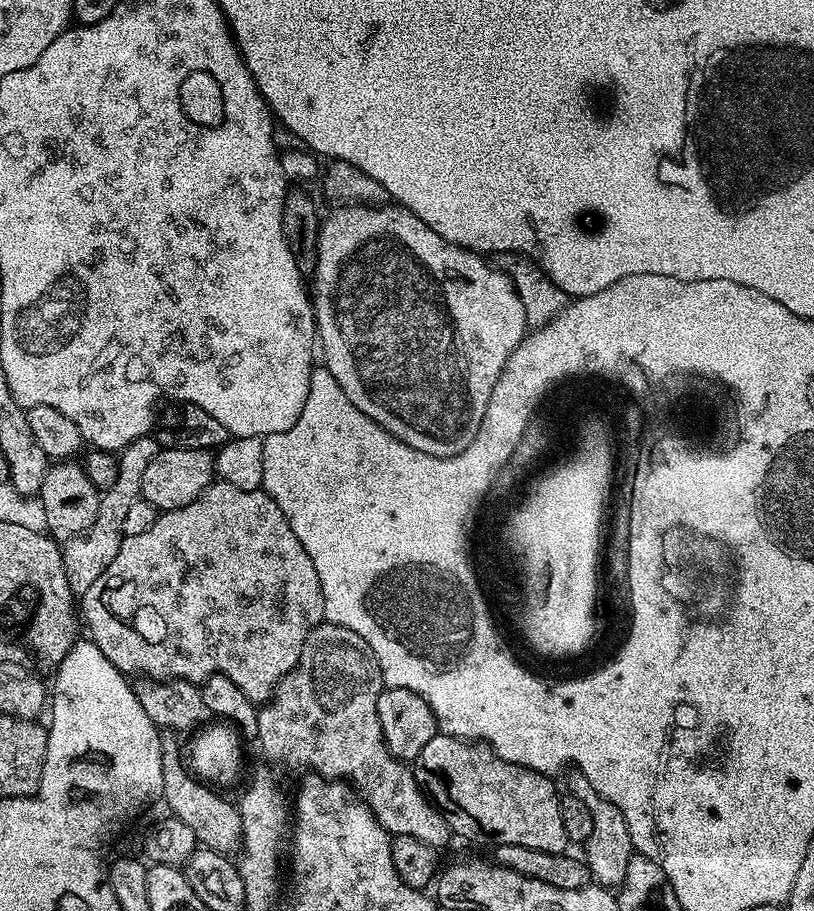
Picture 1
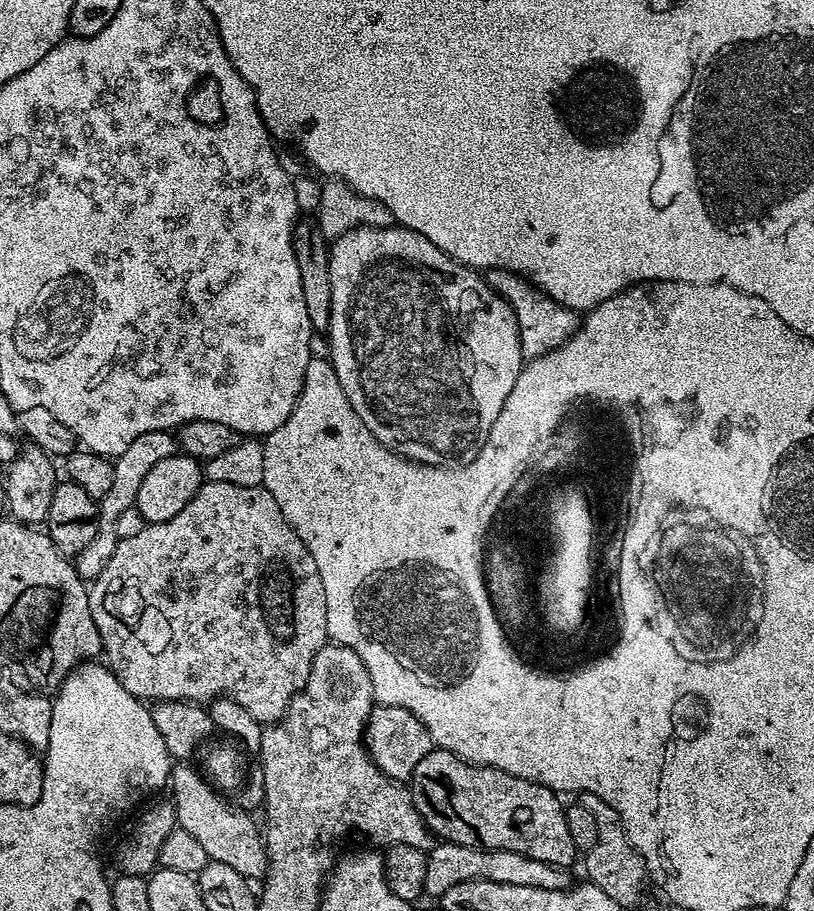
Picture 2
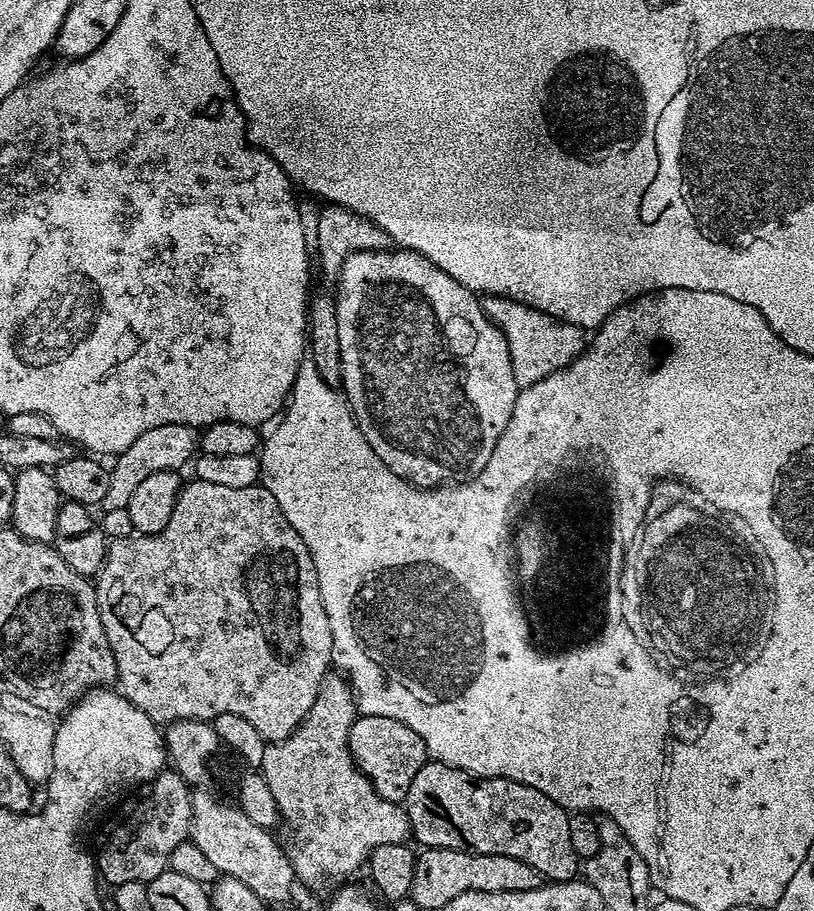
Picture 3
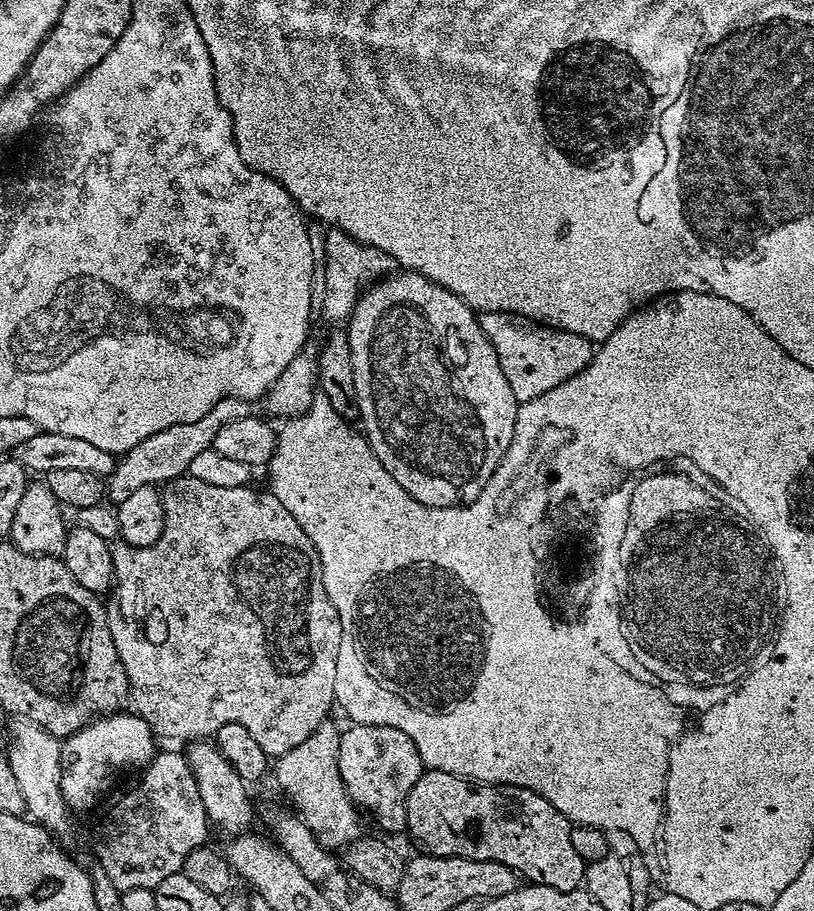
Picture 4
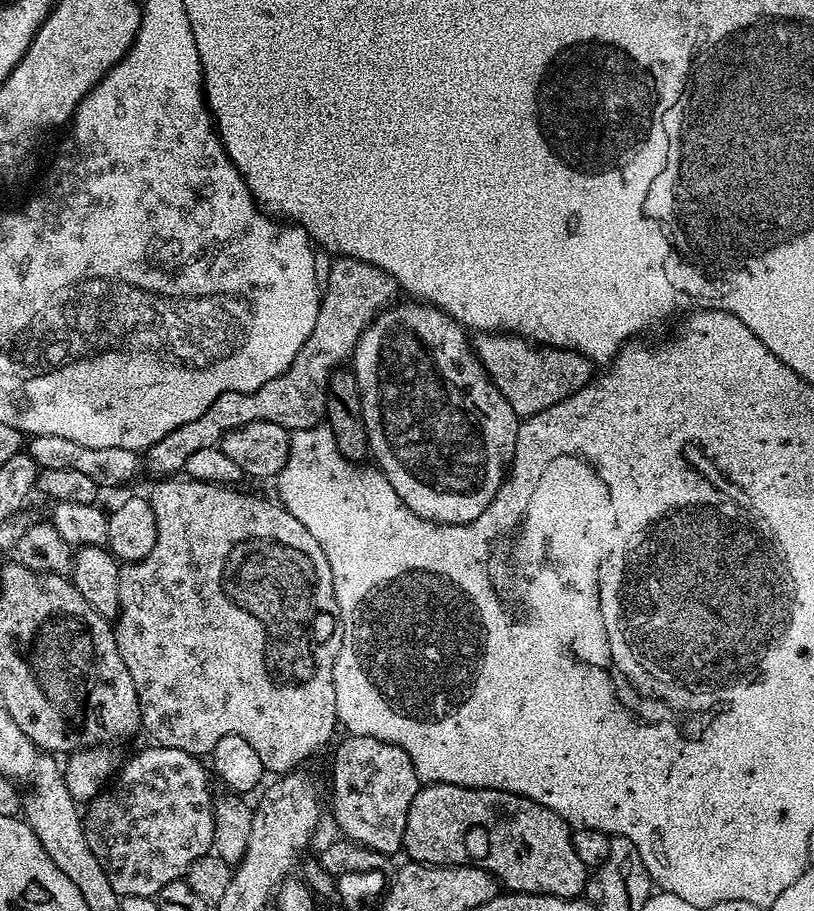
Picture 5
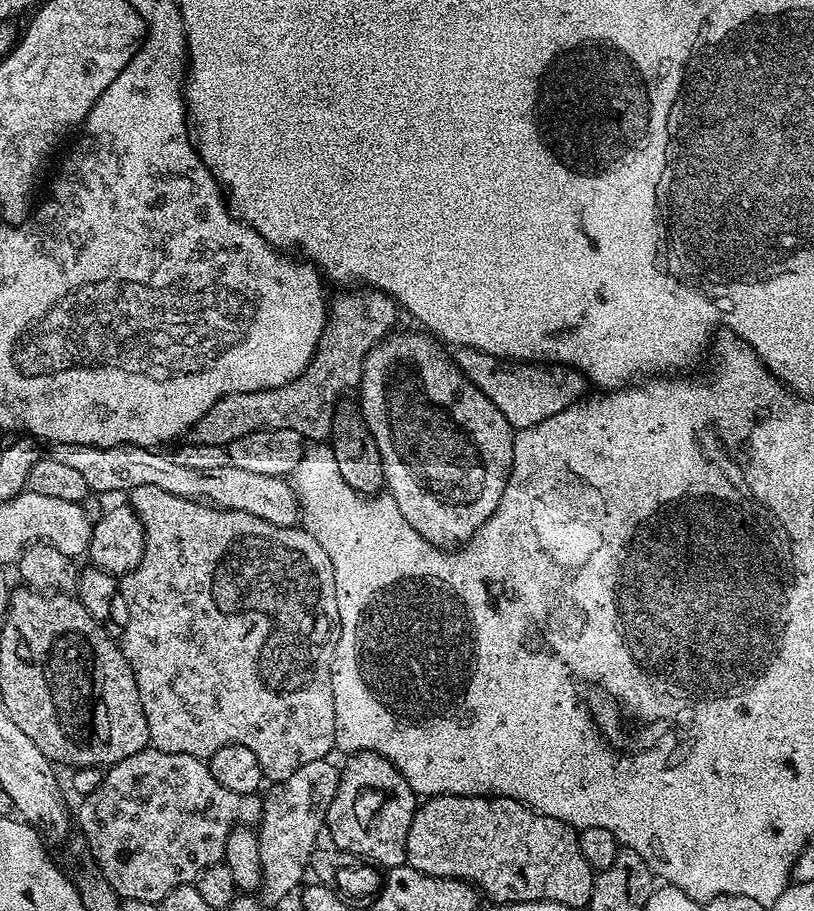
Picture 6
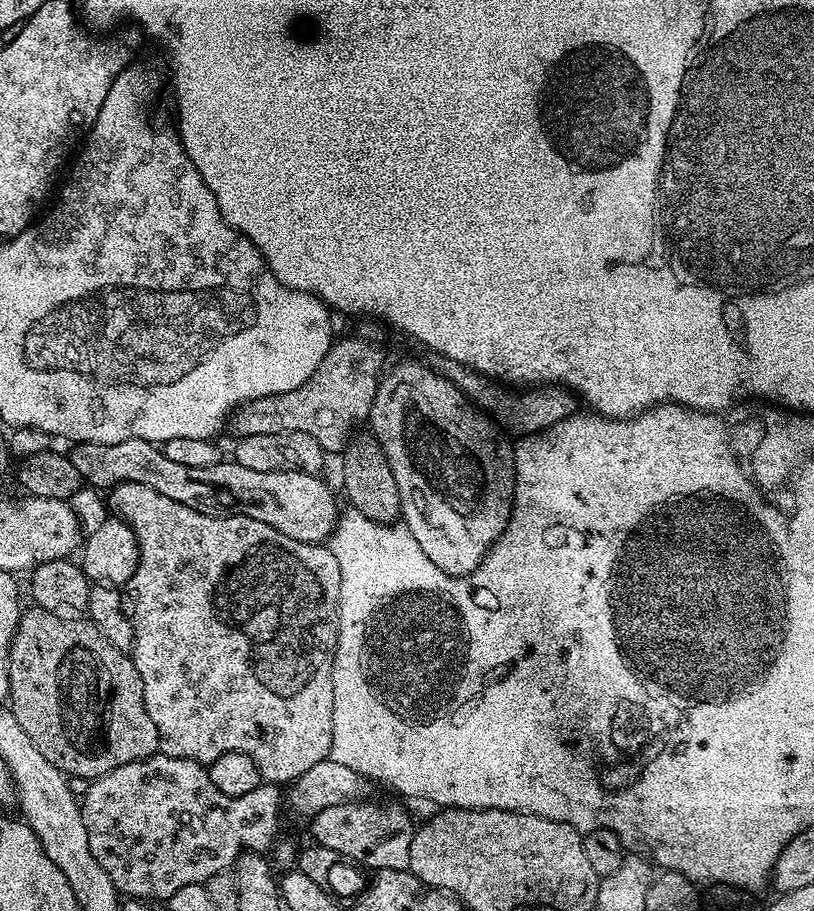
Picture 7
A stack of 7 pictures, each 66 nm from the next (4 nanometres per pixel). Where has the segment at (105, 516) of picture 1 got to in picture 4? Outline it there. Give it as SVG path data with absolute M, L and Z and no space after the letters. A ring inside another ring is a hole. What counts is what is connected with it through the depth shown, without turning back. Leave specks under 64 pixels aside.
M231 396L218 402L210 410L210 414L202 414L198 422L182 422L178 426L166 426L166 430L158 430L158 434L150 434L150 438L138 442L130 451L123 453L116 461L116 468L106 480L106 496L113 505L120 505L134 494L134 490L147 484L163 486L170 480L176 480L185 475L194 462L197 454L211 448L214 434L226 426L226 422L234 422L238 418L246 418L250 414L250 404L247 400L239 400Z

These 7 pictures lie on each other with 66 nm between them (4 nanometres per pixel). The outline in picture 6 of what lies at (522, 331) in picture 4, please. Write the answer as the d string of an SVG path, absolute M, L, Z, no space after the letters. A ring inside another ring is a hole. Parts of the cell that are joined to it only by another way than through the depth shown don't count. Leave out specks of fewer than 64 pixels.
M476 349L464 355L468 356L458 356L456 360L464 375L502 410L502 414L516 430L537 425L538 422L561 413L583 399L590 388L584 373L568 365L503 361Z

